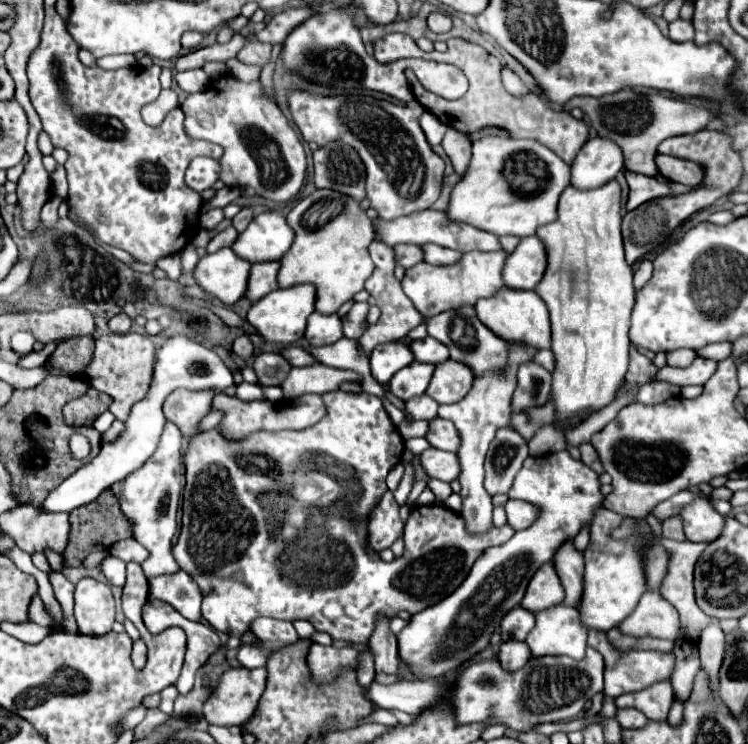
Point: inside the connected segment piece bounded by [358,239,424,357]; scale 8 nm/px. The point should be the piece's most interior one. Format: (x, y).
(398, 316)

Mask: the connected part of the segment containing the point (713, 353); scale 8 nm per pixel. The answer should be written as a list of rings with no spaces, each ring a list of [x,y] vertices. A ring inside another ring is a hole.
[[[720,342],[707,345],[701,349],[697,354],[698,356],[721,361],[726,359],[731,354],[732,344],[730,342]]]

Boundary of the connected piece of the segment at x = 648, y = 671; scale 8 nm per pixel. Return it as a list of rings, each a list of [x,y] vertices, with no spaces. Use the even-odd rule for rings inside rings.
[[[596,629],[588,633],[588,645],[596,651],[602,653],[604,657],[604,697],[612,697],[616,699],[618,695],[624,693],[632,693],[632,691],[642,691],[658,681],[670,681],[672,671],[674,671],[674,653],[658,653],[658,651],[628,651],[628,653],[620,653],[620,649],[614,649],[608,643],[606,633],[598,633]]]

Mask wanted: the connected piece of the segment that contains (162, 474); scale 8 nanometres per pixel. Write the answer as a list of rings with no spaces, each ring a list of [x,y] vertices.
[[[168,421],[154,455],[140,469],[130,473],[122,481],[116,481],[110,487],[112,495],[120,503],[122,515],[132,525],[134,539],[138,539],[150,551],[150,557],[142,563],[142,571],[150,577],[176,573],[180,569],[172,555],[172,539],[178,529],[178,505],[180,505],[180,493],[184,487],[182,449],[184,449],[182,433],[174,423]]]

